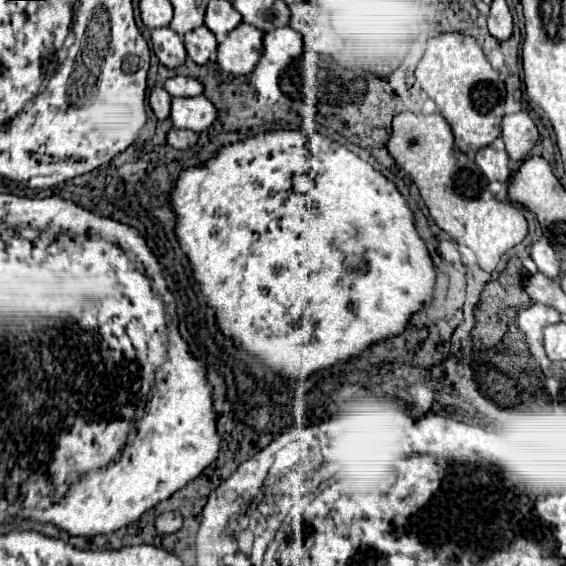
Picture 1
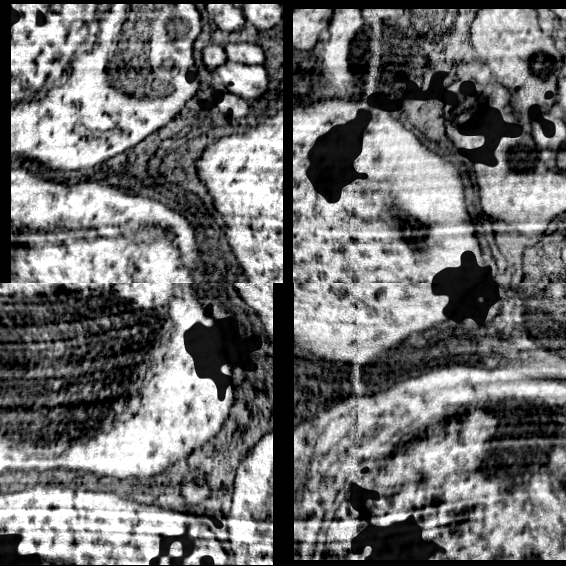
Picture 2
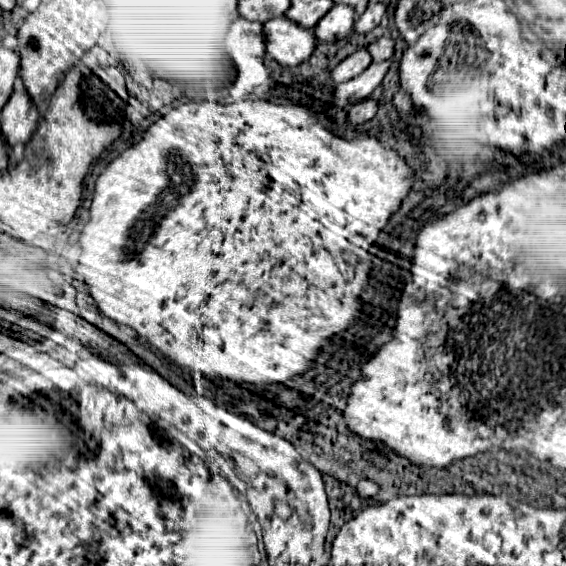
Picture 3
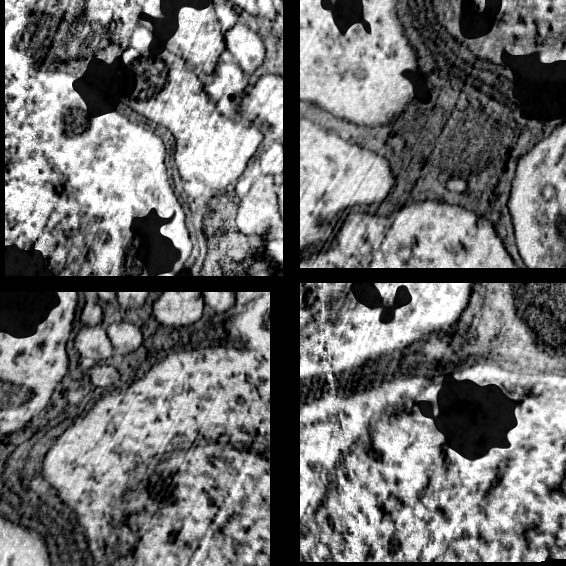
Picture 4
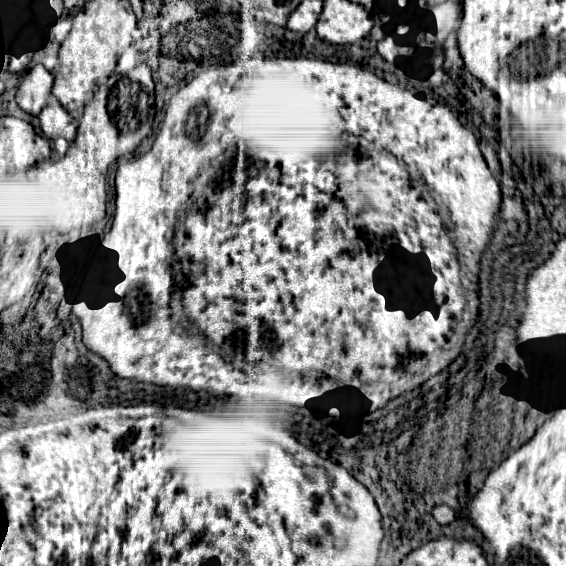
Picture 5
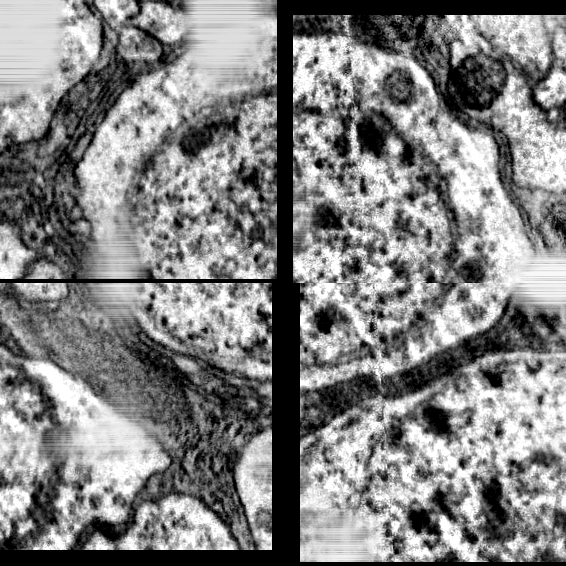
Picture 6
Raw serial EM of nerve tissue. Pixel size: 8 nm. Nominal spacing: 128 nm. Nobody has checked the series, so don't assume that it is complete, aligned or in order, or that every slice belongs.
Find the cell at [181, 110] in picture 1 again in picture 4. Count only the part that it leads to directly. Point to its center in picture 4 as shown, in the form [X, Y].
[93, 342]

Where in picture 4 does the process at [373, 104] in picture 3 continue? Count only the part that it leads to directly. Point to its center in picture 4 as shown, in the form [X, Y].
[104, 377]

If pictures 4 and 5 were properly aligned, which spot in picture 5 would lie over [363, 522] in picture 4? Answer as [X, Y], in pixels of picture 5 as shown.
[227, 520]

